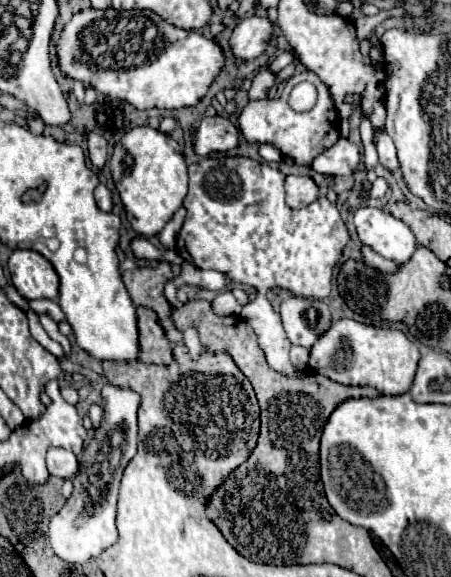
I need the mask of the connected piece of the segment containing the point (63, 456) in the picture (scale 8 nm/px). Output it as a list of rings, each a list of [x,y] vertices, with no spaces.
[[[60,447],[48,451],[46,463],[48,463],[50,475],[62,477],[62,479],[74,479],[78,475],[78,469],[80,469],[78,457],[66,449],[60,449]]]

